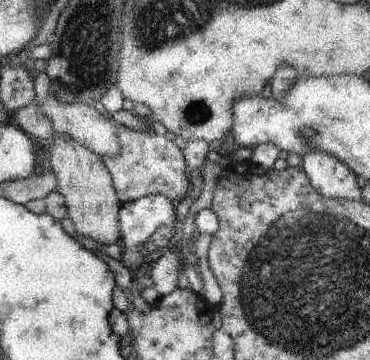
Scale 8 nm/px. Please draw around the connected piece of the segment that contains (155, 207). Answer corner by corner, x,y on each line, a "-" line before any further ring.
148,195
121,205
118,213
119,238
122,246
119,261
128,268
130,273
140,268
144,256
142,245
144,242
150,241
150,236
156,232
156,228
160,228
162,224
174,226
174,222
176,222
175,207
176,204
173,204
166,195

